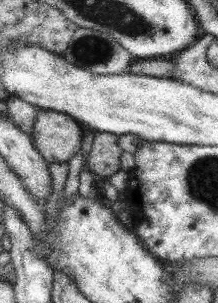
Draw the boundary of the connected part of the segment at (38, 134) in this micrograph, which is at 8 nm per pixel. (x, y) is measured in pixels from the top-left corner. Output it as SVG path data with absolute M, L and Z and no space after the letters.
M41 110L31 136L39 152L51 164L70 161L80 151L84 134L81 124L71 115Z

